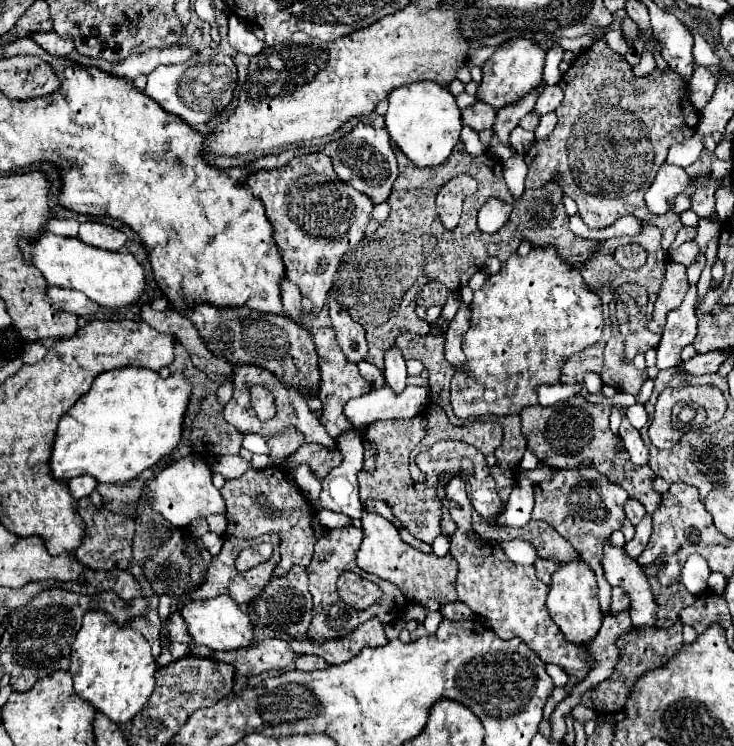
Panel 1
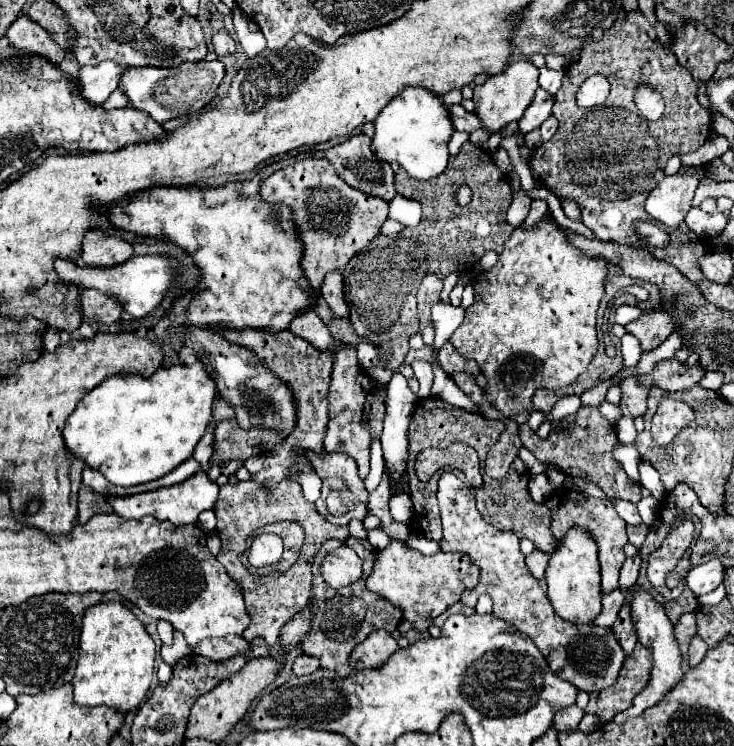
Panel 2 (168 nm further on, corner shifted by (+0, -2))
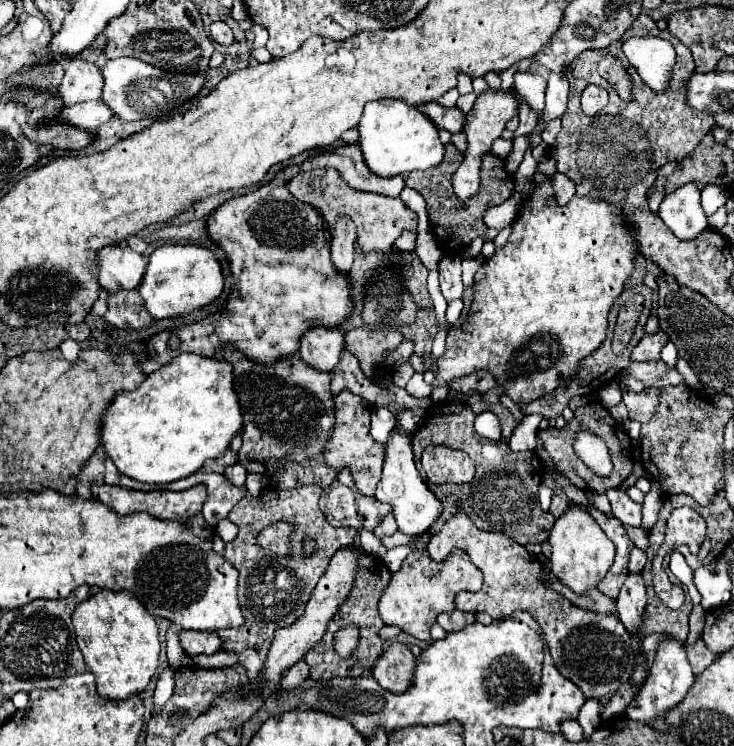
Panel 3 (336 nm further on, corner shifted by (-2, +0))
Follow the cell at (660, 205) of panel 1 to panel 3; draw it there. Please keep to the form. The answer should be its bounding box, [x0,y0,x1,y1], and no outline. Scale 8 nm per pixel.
[658,183,708,239]

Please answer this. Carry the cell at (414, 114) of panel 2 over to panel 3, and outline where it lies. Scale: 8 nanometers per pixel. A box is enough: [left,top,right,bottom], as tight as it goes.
[358,99,444,177]

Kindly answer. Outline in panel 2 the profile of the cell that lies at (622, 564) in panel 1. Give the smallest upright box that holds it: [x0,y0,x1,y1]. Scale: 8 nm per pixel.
[614,591,684,723]

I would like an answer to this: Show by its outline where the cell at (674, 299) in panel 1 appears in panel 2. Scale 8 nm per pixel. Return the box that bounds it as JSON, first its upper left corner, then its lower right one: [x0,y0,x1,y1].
[626,311,672,353]

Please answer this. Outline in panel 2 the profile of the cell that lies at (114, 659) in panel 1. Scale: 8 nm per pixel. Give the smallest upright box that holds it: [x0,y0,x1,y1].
[74,601,156,713]

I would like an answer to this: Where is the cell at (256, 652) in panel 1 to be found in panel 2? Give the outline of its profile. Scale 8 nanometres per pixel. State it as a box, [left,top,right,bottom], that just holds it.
[194,635,250,661]

